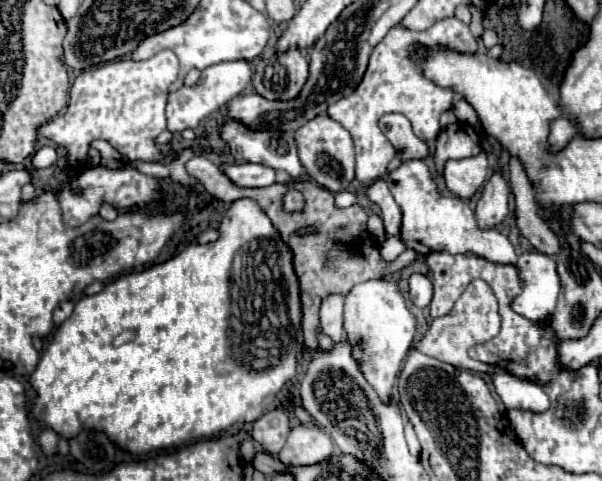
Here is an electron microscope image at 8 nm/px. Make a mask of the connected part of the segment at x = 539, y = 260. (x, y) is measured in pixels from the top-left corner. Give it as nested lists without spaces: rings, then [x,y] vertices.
[[[531,251],[523,255],[523,263],[519,255],[517,267],[523,279],[523,293],[511,301],[511,309],[531,321],[543,323],[551,319],[561,291],[555,259],[551,255]]]

